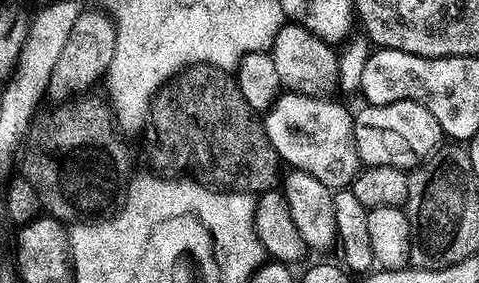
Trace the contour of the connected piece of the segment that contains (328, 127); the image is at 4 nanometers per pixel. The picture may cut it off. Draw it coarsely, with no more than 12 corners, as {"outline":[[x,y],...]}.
{"outline":[[289,91],[268,110],[272,148],[331,191],[361,170],[352,112]]}

